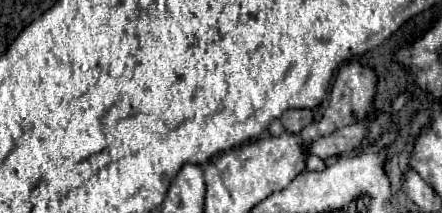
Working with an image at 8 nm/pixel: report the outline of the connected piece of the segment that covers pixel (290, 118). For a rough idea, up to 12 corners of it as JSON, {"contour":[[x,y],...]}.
{"contour":[[291,109],[281,115],[285,131],[299,133],[313,121],[311,109]]}

